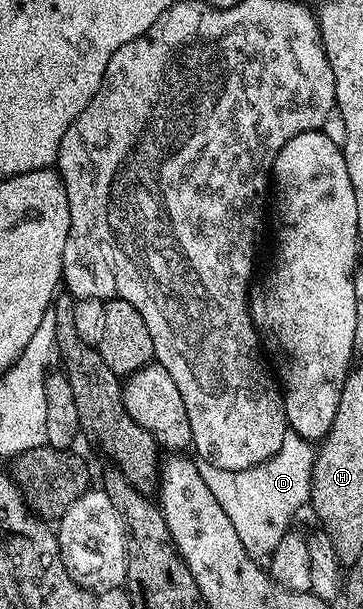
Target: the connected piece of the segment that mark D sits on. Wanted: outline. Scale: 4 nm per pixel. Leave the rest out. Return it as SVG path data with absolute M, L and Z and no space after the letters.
M289 433L274 457L255 467L230 471L206 461L198 464L199 475L209 487L209 493L217 497L217 505L225 509L237 537L241 537L241 545L245 545L252 557L270 556L292 526L291 518L308 506L316 454L312 440Z

